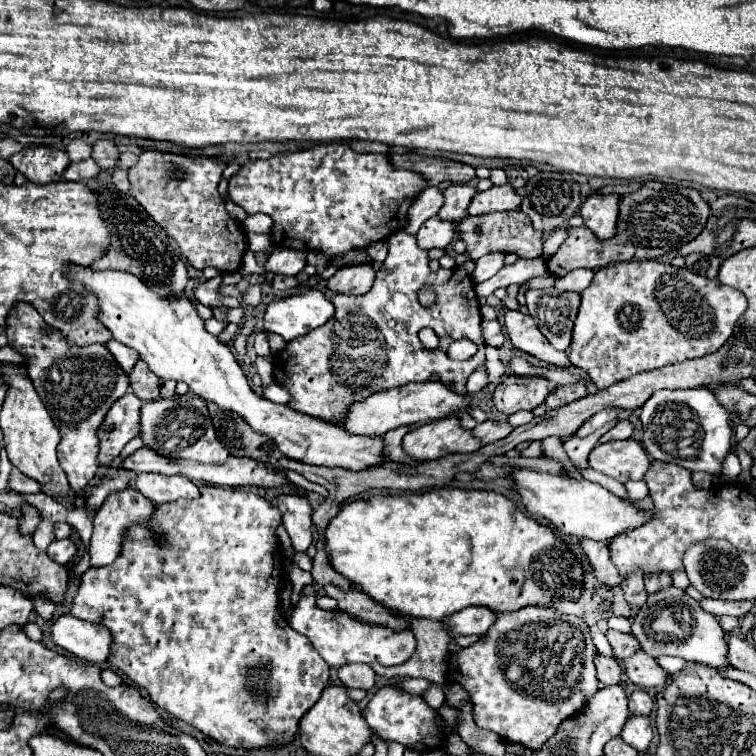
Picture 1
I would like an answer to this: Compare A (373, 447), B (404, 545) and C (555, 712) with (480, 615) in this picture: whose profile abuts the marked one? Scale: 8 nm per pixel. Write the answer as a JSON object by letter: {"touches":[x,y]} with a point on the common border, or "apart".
{"A":"apart","B":{"touches":[470,606]},"C":{"touches":[489,627]}}

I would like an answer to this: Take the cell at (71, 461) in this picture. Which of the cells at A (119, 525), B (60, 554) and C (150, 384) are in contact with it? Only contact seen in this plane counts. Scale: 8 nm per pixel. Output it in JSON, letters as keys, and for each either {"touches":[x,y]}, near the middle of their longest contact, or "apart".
{"A":"apart","B":"apart","C":{"touches":[130,381]}}

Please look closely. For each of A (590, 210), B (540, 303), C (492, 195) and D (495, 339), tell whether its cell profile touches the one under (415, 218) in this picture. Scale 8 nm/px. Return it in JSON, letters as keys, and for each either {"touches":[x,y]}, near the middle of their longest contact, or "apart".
{"A":"apart","B":"apart","C":"apart","D":"apart"}

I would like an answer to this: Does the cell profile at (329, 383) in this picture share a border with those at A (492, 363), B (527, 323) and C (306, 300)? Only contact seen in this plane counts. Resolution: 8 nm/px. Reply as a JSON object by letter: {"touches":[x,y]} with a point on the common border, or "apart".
{"A":{"touches":[485,354]},"B":"apart","C":{"touches":[316,327]}}

